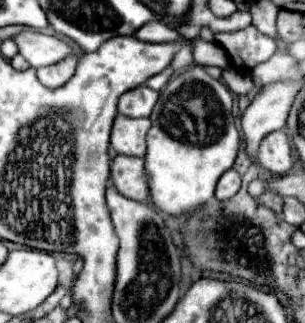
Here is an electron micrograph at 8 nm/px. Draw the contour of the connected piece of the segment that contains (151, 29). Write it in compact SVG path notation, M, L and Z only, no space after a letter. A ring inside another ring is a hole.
M148 22L136 32L136 38L142 42L172 42L178 38L178 34L160 22Z

